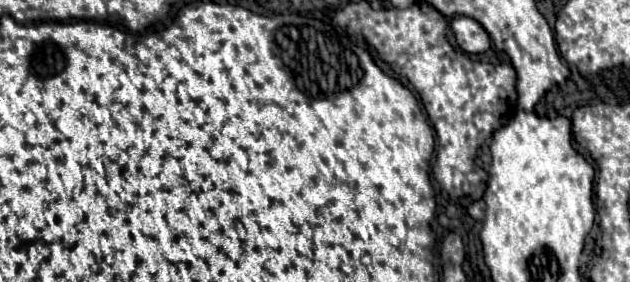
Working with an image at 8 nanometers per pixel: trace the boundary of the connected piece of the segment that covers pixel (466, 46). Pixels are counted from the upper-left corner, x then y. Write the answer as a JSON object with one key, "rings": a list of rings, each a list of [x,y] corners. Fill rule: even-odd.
{"rings":[[[456,17],[450,25],[452,25],[458,47],[464,53],[478,55],[478,53],[484,53],[490,49],[490,37],[478,21],[474,21],[470,17]]]}

